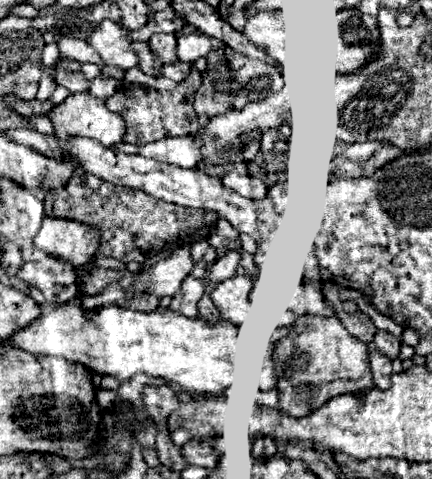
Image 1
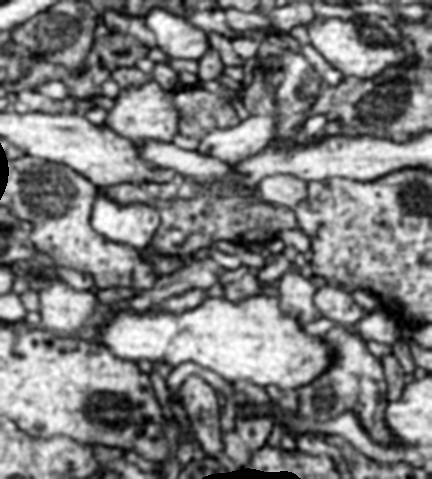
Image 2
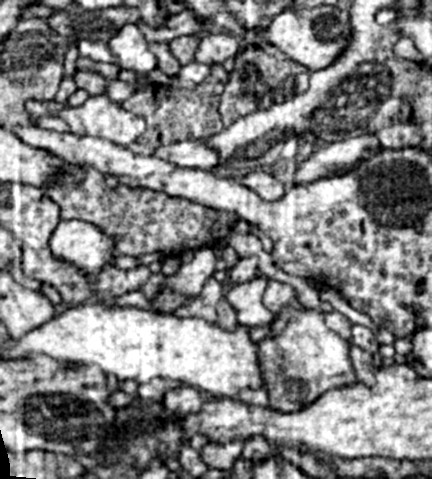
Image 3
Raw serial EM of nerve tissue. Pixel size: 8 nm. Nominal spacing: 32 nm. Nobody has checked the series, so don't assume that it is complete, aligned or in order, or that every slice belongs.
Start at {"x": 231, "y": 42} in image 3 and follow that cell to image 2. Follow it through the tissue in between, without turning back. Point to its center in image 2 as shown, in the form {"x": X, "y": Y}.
{"x": 245, "y": 48}

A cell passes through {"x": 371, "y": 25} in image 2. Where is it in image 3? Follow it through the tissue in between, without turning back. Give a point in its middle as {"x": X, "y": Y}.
{"x": 317, "y": 38}

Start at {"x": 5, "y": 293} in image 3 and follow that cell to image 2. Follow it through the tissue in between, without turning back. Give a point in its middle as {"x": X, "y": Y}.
{"x": 62, "y": 310}

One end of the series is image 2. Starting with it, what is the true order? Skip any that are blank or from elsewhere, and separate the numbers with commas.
2, 1, 3

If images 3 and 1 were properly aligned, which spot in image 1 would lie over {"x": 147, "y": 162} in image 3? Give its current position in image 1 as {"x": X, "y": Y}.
{"x": 127, "y": 160}

